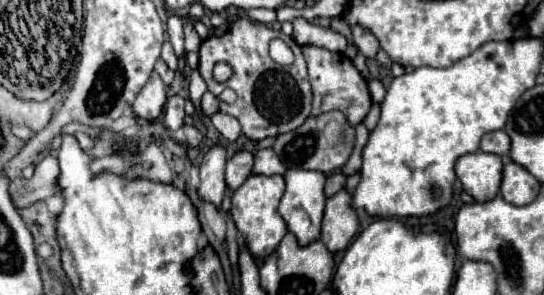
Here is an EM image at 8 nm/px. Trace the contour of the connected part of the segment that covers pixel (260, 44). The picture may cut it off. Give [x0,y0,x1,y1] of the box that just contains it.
[199,18,311,140]

